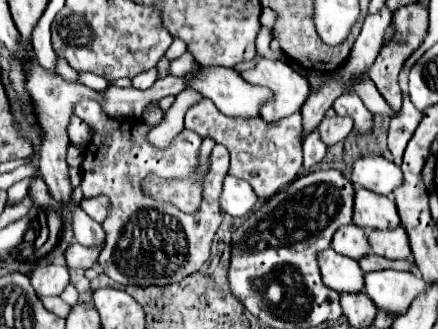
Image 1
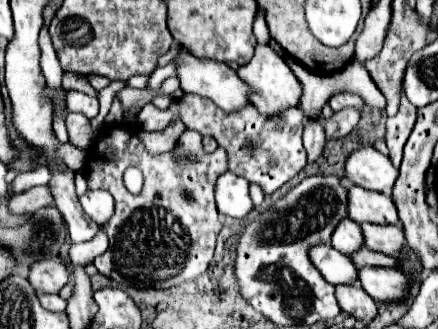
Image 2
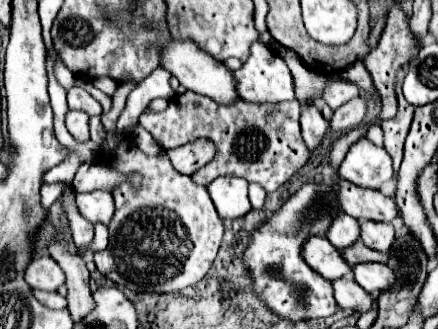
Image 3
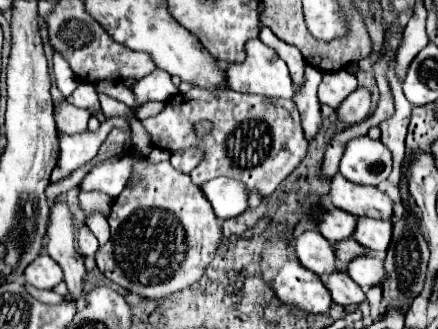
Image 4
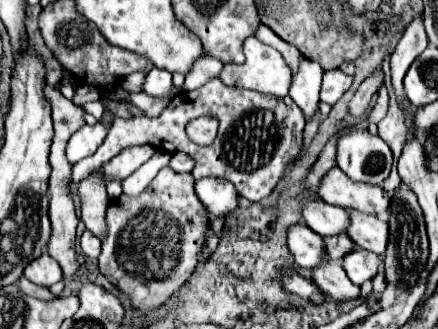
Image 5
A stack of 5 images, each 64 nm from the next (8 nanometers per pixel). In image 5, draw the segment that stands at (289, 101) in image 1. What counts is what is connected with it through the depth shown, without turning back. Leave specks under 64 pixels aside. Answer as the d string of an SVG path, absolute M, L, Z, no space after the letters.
M250 36L244 40L244 64L226 64L220 80L226 86L256 90L262 94L284 98L292 82L292 74L280 52Z

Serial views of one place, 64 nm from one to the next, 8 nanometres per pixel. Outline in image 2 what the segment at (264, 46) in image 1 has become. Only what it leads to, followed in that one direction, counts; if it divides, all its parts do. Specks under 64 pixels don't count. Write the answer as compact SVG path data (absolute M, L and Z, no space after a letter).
M262 8L258 10L258 18L254 22L254 34L256 34L256 40L258 40L258 46L266 46L270 42L270 30L266 26L266 20L262 18Z

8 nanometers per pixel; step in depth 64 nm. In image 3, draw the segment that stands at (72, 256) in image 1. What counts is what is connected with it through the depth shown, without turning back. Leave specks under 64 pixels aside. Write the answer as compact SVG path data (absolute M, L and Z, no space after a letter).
M94 224L94 230L96 230L94 240L88 244L88 248L84 248L84 250L78 248L78 250L76 250L76 256L84 258L84 256L88 256L88 254L96 254L96 252L106 250L106 246L108 246L108 228L106 228L104 224Z

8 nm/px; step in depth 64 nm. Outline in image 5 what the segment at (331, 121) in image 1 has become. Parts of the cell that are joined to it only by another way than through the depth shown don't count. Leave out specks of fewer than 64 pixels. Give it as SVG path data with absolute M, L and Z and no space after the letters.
M378 70L374 76L366 78L366 80L358 86L358 90L354 92L352 100L348 102L348 114L350 114L352 118L362 118L362 116L366 114L366 110L368 110L368 106L370 106L370 98L372 98L374 92L378 92L382 80L384 80L384 72Z

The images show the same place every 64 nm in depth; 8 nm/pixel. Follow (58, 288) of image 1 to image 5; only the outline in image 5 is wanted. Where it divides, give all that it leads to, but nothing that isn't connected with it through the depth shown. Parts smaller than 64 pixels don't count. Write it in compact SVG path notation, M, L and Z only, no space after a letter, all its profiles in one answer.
M42 254L40 258L32 260L26 268L24 268L24 276L44 288L50 288L52 284L62 280L62 268L58 266L56 260L52 260L48 254Z

